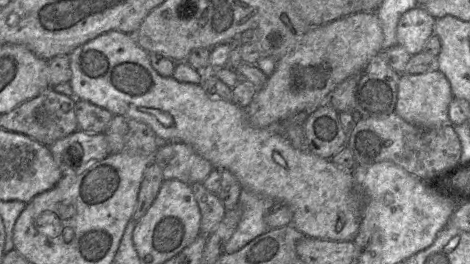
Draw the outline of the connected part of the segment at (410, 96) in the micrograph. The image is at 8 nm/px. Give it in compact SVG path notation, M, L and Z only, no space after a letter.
M439 70L422 74L402 74L398 82L394 112L406 122L425 129L434 129L449 123L448 108L453 99L450 84Z

